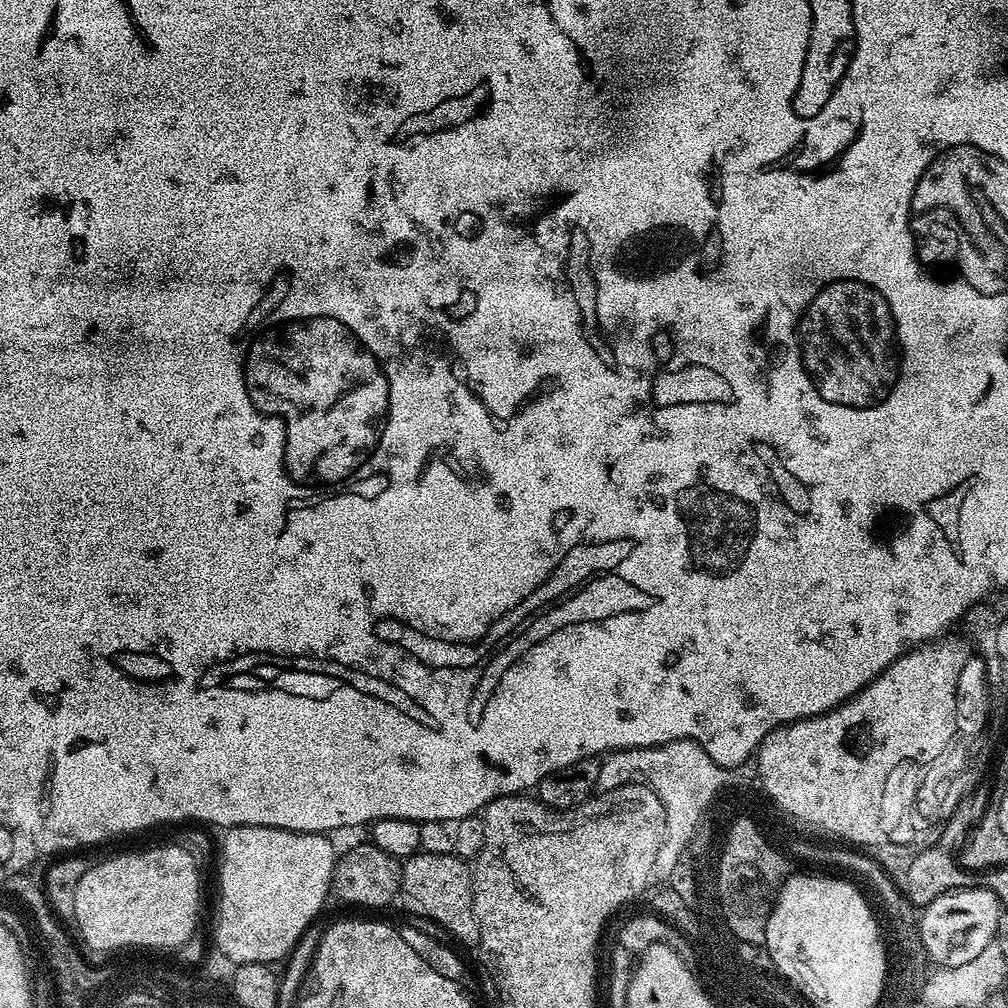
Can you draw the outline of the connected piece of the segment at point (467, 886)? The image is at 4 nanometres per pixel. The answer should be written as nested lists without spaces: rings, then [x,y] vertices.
[[[415,852],[414,855],[403,861],[401,870],[401,888],[403,899],[408,899],[408,904],[416,912],[421,912],[425,921],[431,921],[437,929],[445,928],[456,940],[464,944],[479,945],[480,931],[474,914],[474,898],[472,897],[472,873],[467,859],[461,859],[456,854],[430,854],[429,852]]]

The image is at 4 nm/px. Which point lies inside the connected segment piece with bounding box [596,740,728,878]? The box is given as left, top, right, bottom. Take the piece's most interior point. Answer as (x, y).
(686, 776)

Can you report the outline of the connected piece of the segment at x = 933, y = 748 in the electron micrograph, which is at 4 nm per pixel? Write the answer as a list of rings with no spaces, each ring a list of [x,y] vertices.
[[[945,634],[905,652],[884,672],[874,677],[865,688],[861,688],[849,700],[839,704],[836,708],[831,708],[829,712],[775,728],[762,741],[754,756],[754,765],[756,764],[757,770],[760,771],[760,784],[764,787],[763,795],[774,802],[780,801],[780,804],[783,804],[784,808],[788,808],[789,812],[794,812],[796,816],[803,817],[804,820],[812,821],[812,824],[819,824],[820,827],[827,828],[828,831],[838,832],[842,836],[852,836],[853,840],[876,840],[876,832],[880,832],[880,824],[876,824],[876,812],[880,812],[880,792],[884,784],[884,776],[888,776],[888,771],[905,758],[929,760],[931,756],[943,757],[949,751],[944,740],[948,740],[948,735],[952,732],[952,688],[958,688],[959,672],[970,657],[970,650],[967,646],[958,637],[952,635]]]

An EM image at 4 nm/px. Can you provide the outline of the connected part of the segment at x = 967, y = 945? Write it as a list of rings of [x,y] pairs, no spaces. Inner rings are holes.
[[[971,886],[957,888],[955,891],[946,892],[934,898],[933,901],[925,904],[918,916],[919,944],[926,946],[927,952],[931,953],[932,957],[936,957],[945,964],[966,964],[970,962],[970,958],[978,958],[982,950],[986,950],[993,944],[994,938],[982,934],[982,928],[978,928],[978,914],[972,914],[972,912],[1002,912],[999,897],[985,886],[979,886],[979,888]],[[925,912],[956,912],[956,914],[952,916],[942,914],[942,918],[948,920],[948,922],[942,920],[942,926],[944,926],[942,928],[940,924],[932,924]],[[946,924],[950,930],[946,930]]]

